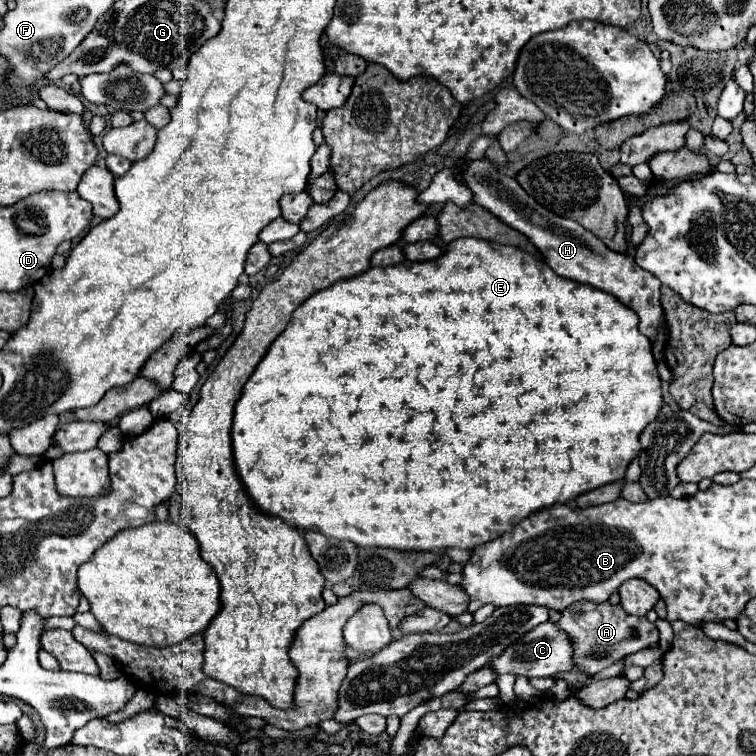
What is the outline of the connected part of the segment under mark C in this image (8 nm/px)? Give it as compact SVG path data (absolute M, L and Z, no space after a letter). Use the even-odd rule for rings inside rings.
M546 621L538 627L534 627L532 631L528 631L522 639L518 639L518 643L512 643L510 647L506 647L506 651L502 651L502 655L498 655L498 659L490 659L490 667L494 667L494 671L498 675L512 673L516 677L524 675L528 679L532 679L532 677L552 677L554 673L574 669L572 647L570 647L570 641L568 641L566 633L562 633L552 621Z

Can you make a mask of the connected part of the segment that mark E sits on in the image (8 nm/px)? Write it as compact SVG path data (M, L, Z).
M466 237L466 239L456 239L454 243L448 243L448 247L444 249L444 253L438 259L424 261L424 263L402 261L392 267L372 267L358 277L338 281L332 287L318 291L310 299L306 299L306 303L302 303L294 311L288 327L270 345L268 355L264 355L264 359L258 363L256 371L252 373L252 379L242 389L242 397L238 399L238 405L234 409L234 425L232 425L234 463L238 469L238 475L240 475L242 483L246 485L246 491L254 499L254 503L258 507L262 507L262 511L266 511L268 515L278 515L278 517L286 519L286 523L296 529L314 529L316 527L326 537L346 539L346 541L356 543L358 547L390 547L390 549L400 549L400 551L432 551L432 549L458 547L458 549L470 551L476 545L482 545L486 541L496 539L502 533L512 531L516 523L520 523L522 519L526 519L534 511L540 511L540 509L556 505L556 503L572 501L574 497L578 497L586 491L592 491L592 489L598 489L606 483L614 483L614 481L624 479L624 471L626 471L628 463L640 453L638 437L644 431L644 427L650 425L658 417L662 403L664 403L662 381L658 377L658 367L656 367L656 361L652 355L652 341L640 333L638 315L632 309L622 305L610 293L602 293L600 289L594 289L590 285L582 285L582 283L576 283L576 281L570 281L570 279L556 275L542 259L536 259L518 247Z

